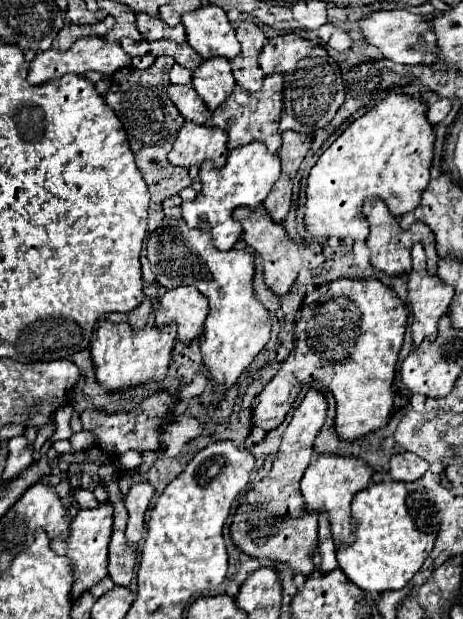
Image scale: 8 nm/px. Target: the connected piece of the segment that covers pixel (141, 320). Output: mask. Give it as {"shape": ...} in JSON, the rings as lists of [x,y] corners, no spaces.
{"shape":[[[146,297],[134,311],[128,313],[128,325],[130,329],[138,329],[138,327],[146,327],[148,325],[148,317],[152,313],[152,299]]]}

